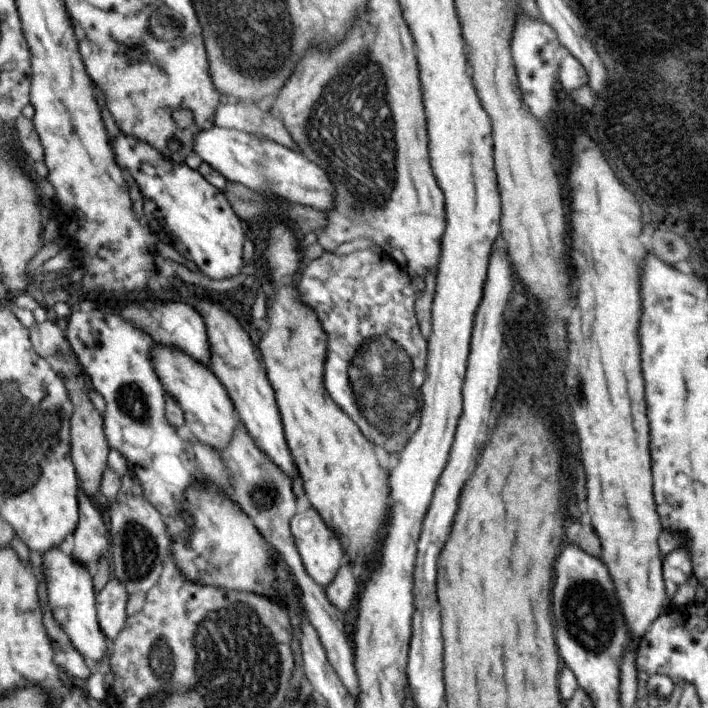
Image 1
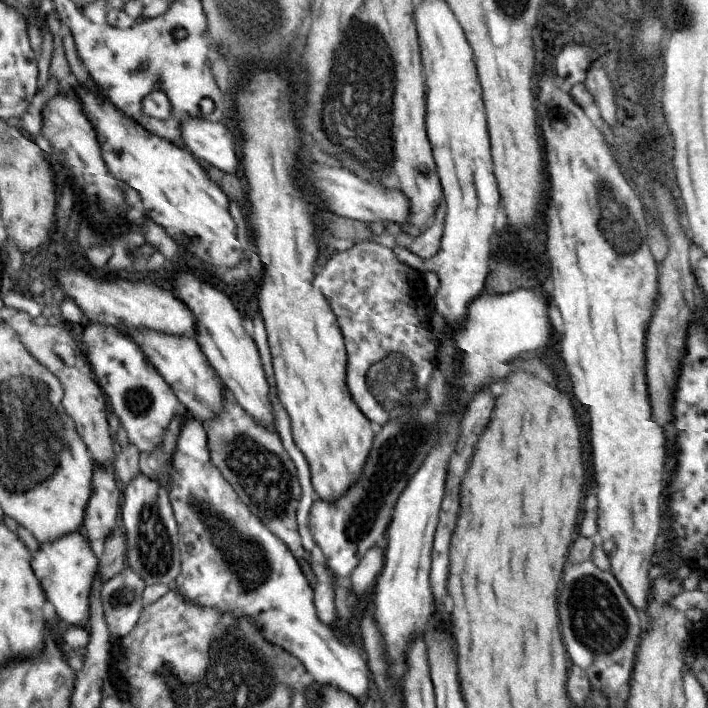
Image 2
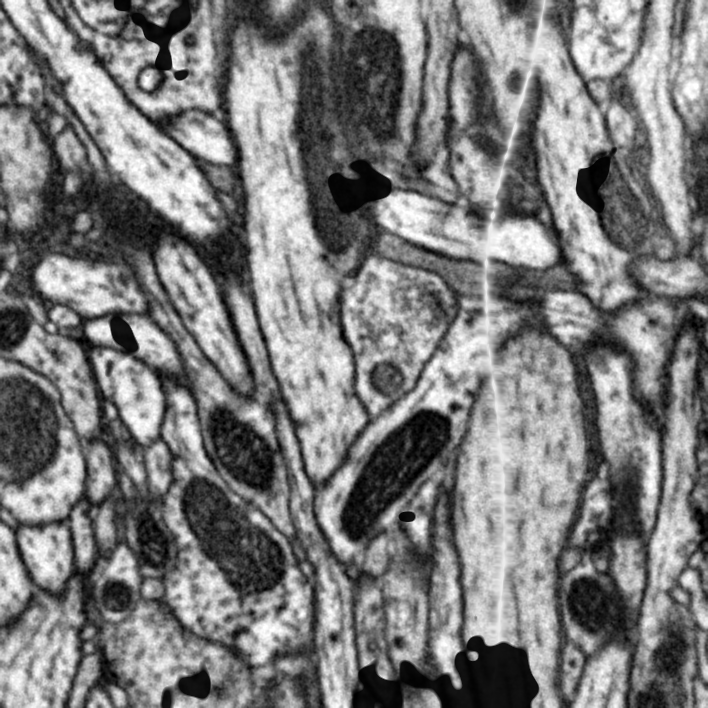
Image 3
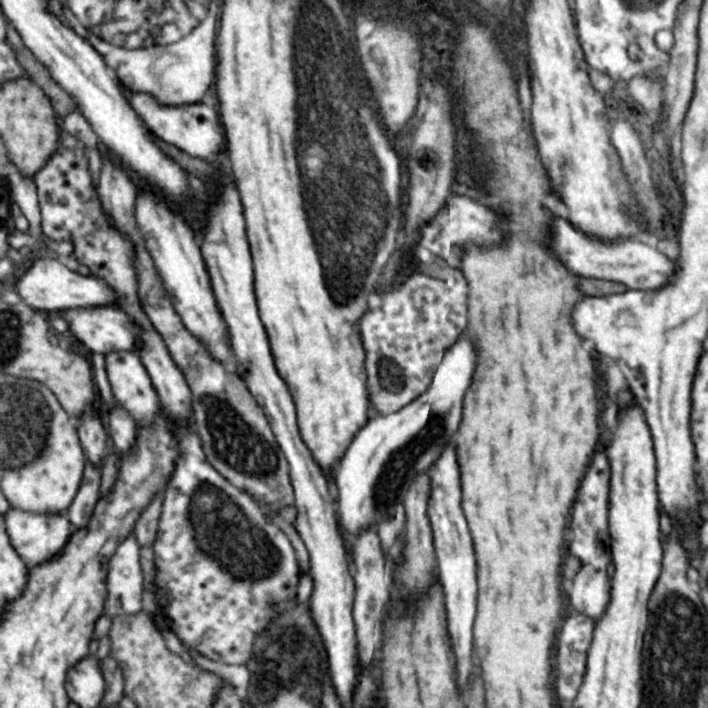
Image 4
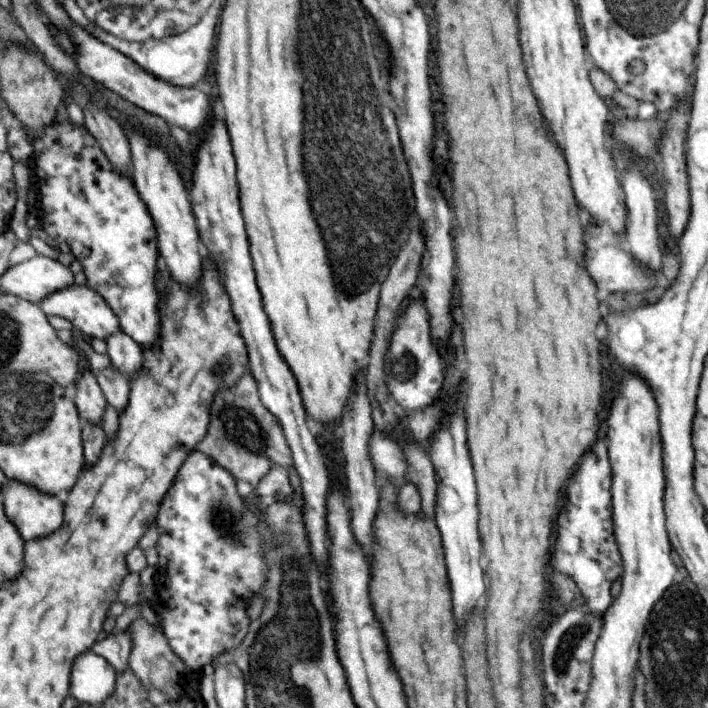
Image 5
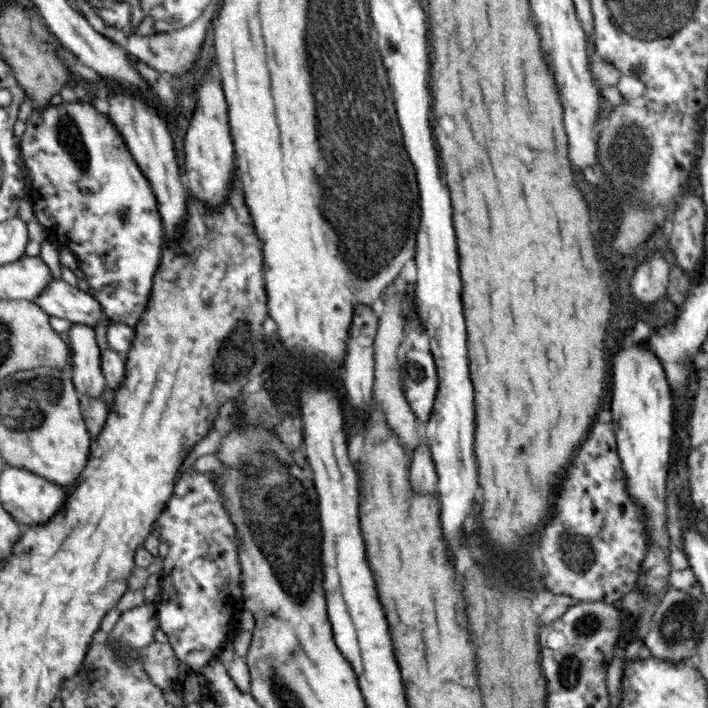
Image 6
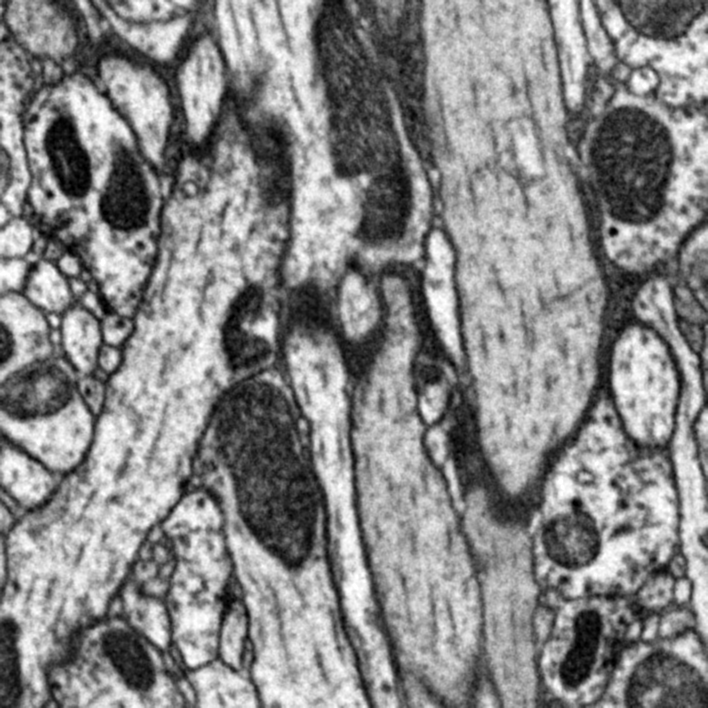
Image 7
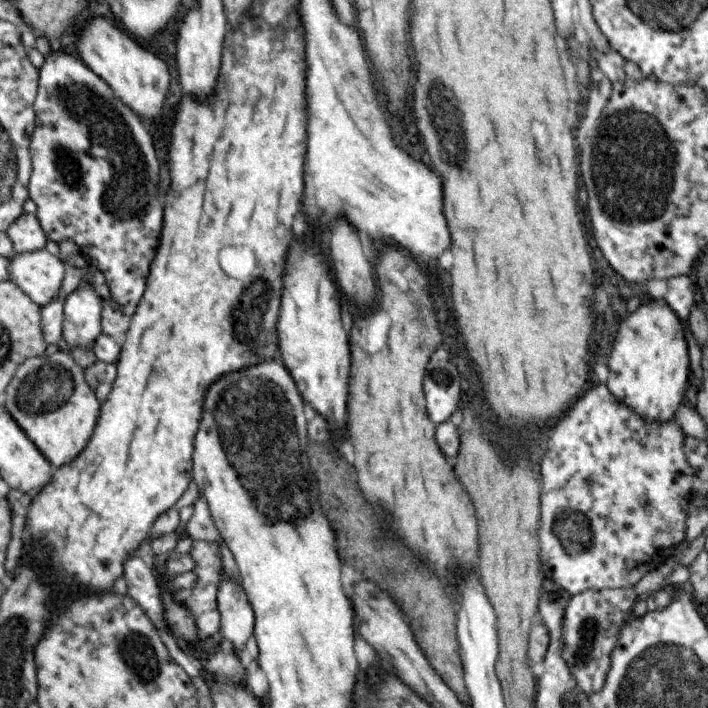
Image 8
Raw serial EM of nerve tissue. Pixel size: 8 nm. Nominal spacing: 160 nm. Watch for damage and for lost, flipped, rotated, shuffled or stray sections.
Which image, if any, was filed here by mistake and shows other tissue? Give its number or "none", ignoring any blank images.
none

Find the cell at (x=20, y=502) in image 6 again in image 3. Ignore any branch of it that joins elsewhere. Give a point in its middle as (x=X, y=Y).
(x=50, y=550)

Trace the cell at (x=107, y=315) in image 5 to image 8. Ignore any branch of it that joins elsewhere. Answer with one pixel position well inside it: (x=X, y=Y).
(x=42, y=275)

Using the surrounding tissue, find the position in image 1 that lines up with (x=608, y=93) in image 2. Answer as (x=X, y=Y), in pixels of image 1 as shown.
(x=613, y=95)

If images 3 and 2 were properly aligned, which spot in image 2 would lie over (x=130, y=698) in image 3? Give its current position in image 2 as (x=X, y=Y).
(x=135, y=696)

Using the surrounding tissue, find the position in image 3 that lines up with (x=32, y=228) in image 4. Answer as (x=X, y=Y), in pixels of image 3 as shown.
(x=33, y=224)

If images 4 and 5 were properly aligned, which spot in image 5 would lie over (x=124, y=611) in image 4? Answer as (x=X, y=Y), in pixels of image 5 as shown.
(x=125, y=603)

